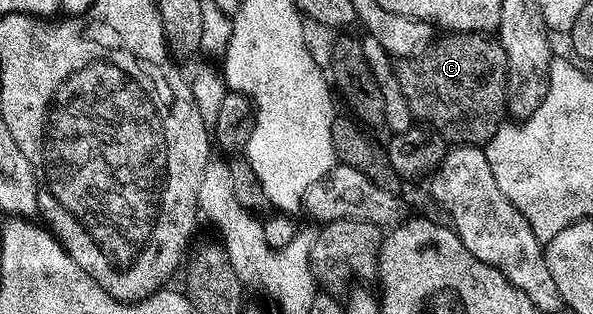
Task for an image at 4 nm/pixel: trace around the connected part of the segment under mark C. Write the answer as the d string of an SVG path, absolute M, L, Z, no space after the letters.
M447 33L419 55L394 64L412 116L451 145L485 145L504 126L507 112L506 55L498 38L483 33Z

